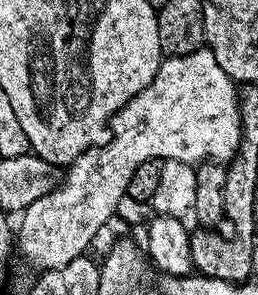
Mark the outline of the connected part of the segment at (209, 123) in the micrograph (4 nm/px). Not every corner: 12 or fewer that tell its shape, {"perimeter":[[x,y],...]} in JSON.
{"perimeter":[[207,48],[156,79],[19,215],[37,271],[89,253],[138,168],[227,164],[237,83]]}

